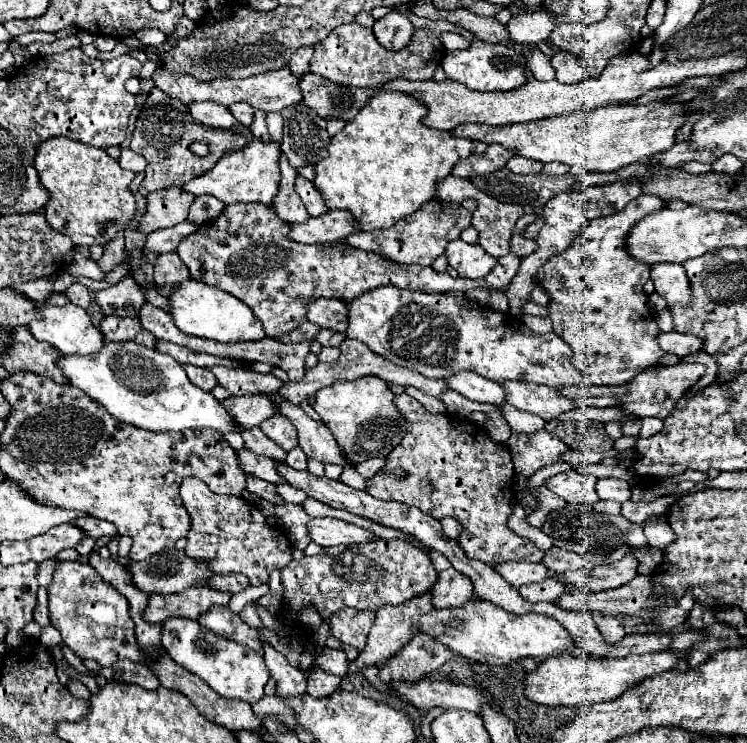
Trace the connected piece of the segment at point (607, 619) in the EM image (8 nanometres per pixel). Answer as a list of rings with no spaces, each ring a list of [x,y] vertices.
[[[594,614],[592,618],[594,618],[594,622],[596,622],[596,626],[598,626],[598,630],[600,630],[600,634],[604,636],[606,642],[616,644],[616,642],[620,642],[620,640],[626,636],[624,626],[622,626],[622,622],[620,622],[616,616]]]

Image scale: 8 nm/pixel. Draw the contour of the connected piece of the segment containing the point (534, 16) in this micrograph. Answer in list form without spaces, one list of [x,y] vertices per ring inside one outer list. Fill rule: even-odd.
[[[536,10],[536,12],[524,12],[518,16],[512,16],[512,20],[506,24],[510,36],[518,42],[536,44],[550,36],[550,32],[556,28],[556,18],[548,10]]]

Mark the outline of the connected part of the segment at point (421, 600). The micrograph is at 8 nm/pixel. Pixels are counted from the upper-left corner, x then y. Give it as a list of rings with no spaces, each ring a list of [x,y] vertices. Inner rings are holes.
[[[422,594],[418,598],[412,598],[400,606],[386,606],[386,608],[380,608],[376,612],[376,622],[368,634],[368,642],[366,642],[366,648],[358,654],[356,660],[350,662],[348,666],[348,672],[356,674],[356,672],[362,672],[364,668],[368,666],[378,666],[382,662],[386,662],[388,658],[392,658],[404,644],[408,644],[412,640],[412,636],[418,632],[418,622],[422,618],[422,614],[428,614],[432,612],[434,606],[430,602],[430,594]]]

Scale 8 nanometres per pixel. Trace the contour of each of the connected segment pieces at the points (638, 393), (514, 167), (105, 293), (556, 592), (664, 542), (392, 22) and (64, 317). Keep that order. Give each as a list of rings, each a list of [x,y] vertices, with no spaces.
[[[682,362],[676,366],[652,366],[630,382],[628,394],[618,398],[618,404],[622,404],[626,412],[638,418],[648,418],[648,416],[666,418],[672,412],[676,400],[684,394],[684,390],[690,390],[704,376],[704,372],[706,372],[704,364],[690,364],[690,362]]]
[[[512,156],[508,160],[508,168],[516,174],[538,174],[542,172],[542,162],[536,162],[536,160],[530,160],[530,158],[524,158],[524,156]]]
[[[132,274],[124,276],[118,284],[104,288],[94,294],[94,300],[100,304],[104,314],[114,316],[138,316],[140,306],[146,302],[142,288]]]
[[[546,578],[544,582],[522,586],[518,588],[518,592],[530,602],[556,602],[556,598],[566,594],[566,586],[562,582],[556,582],[554,578]]]
[[[664,514],[658,516],[658,518],[648,518],[648,520],[644,522],[644,536],[646,536],[648,544],[650,544],[652,548],[658,548],[660,552],[664,552],[666,546],[676,538],[676,536],[672,534],[672,528],[668,526]]]
[[[390,12],[382,20],[376,20],[372,30],[374,30],[376,40],[392,52],[404,50],[414,34],[414,26],[400,12]]]
[[[76,304],[66,306],[40,306],[40,312],[44,314],[44,320],[30,322],[28,328],[34,334],[34,338],[44,340],[58,348],[62,354],[80,354],[80,356],[92,356],[98,354],[104,348],[104,334],[98,326],[92,324],[88,312]]]

